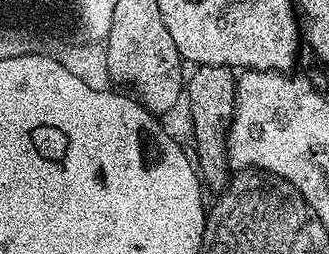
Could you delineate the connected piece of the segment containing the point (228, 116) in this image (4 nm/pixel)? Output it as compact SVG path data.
M200 66L193 71L195 74L189 75L188 81L184 86L184 106L190 109L190 126L194 129L194 146L198 149L196 154L196 169L200 175L200 181L207 191L221 192L230 185L232 171L230 161L226 155L226 141L230 125L234 119L234 105L236 104L236 78L227 67L224 66Z

